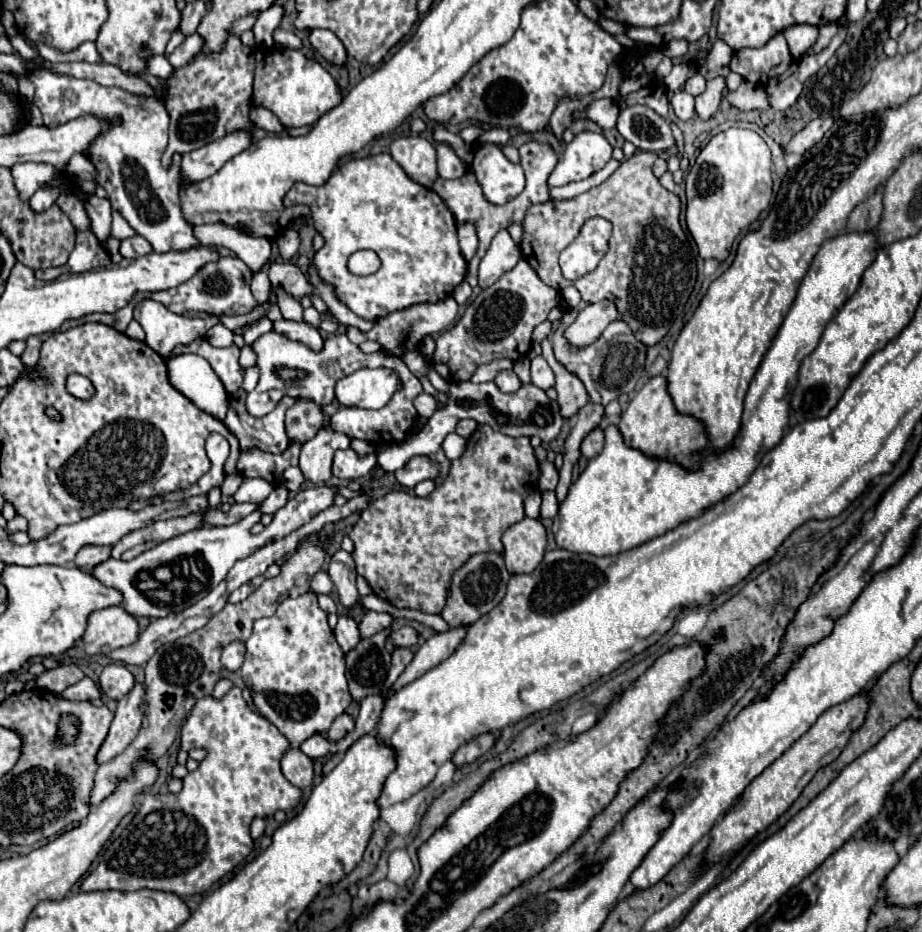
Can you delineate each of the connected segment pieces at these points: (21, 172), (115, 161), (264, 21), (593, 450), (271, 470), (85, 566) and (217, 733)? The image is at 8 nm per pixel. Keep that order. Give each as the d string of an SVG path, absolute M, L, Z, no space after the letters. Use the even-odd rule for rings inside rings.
M25 162L25 164L13 164L11 172L13 172L13 182L15 188L21 196L21 200L29 200L37 188L41 188L45 182L53 180L53 176L59 172L61 168L53 168L51 164L33 164L33 162Z
M33 70L31 80L35 86L33 104L43 114L47 128L61 126L81 116L95 116L111 122L93 144L85 150L85 156L97 168L97 182L107 190L113 210L117 210L129 226L141 234L155 252L183 250L197 246L193 226L183 218L179 208L179 164L181 156L173 156L171 168L163 168L161 156L167 148L169 114L165 104L157 98L137 96L121 88L107 88L95 80L77 80L73 76L57 76L49 70Z
M273 4L273 6L267 8L265 12L257 14L257 20L255 20L255 24L253 24L253 32L255 32L257 44L259 44L261 48L271 48L271 46L273 46L271 32L279 26L283 14L285 14L285 8L279 6L279 4Z
M595 428L593 432L589 432L581 444L581 456L585 456L587 460L591 460L593 456L597 456L603 448L603 430Z
M289 444L289 448L283 454L267 454L261 450L245 450L241 452L237 472L247 478L265 478L273 486L281 484L281 474L287 466L297 466L299 460L299 444Z
M85 546L75 556L75 566L83 572L89 572L89 568L95 568L97 564L105 562L111 556L111 546Z
M231 688L221 700L205 696L191 708L189 718L181 728L181 750L203 748L207 756L199 768L183 778L179 794L147 794L137 816L119 838L103 852L97 870L81 884L81 892L89 890L163 890L179 896L201 894L219 882L227 872L241 864L253 850L249 824L253 818L273 816L277 810L293 810L301 800L301 790L293 786L281 772L281 758L291 748L289 740L269 720L253 712L241 696L241 688Z

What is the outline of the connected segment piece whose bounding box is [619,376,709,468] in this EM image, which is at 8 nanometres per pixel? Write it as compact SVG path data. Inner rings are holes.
M665 376L649 378L649 382L643 384L643 388L635 392L635 396L631 398L627 410L623 412L623 416L619 420L619 430L621 430L627 446L637 448L637 450L645 452L647 456L675 460L675 462L683 464L685 468L697 468L699 466L697 452L701 452L703 448L709 446L709 438L707 438L707 432L705 432L705 426L701 424L701 420L697 420L695 416L689 416L689 414L681 414L675 408L673 400L667 392Z

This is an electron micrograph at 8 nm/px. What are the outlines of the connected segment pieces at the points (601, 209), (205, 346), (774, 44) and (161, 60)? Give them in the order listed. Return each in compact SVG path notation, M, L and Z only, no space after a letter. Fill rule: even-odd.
M639 150L631 158L625 158L603 184L571 200L549 200L531 206L523 222L521 242L523 258L535 268L547 286L555 290L575 286L581 292L581 300L591 304L601 300L619 300L615 302L619 320L625 320L637 340L645 346L655 346L667 334L673 320L681 314L697 278L691 244L679 224L679 196L665 190L653 176L651 166L655 160L655 152ZM593 216L603 216L613 224L611 248L595 272L573 282L565 280L557 264L559 252L577 238L583 222Z
M201 338L201 340L193 340L187 346L183 346L183 344L177 346L173 350L173 356L177 356L177 354L203 356L211 364L211 368L215 370L215 374L219 376L219 380L223 382L223 386L229 394L239 390L241 380L243 380L243 370L239 368L239 348L235 344L229 348L215 348L205 338Z
M777 34L769 44L761 48L737 50L731 62L731 70L739 72L751 84L763 84L769 78L783 74L793 64L787 42L783 34Z
M153 56L147 60L147 70L151 70L153 76L159 76L159 78L169 78L173 76L173 66L169 64L169 60L165 56Z

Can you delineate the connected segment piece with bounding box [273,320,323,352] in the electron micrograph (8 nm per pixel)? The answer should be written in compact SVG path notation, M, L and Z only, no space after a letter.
M279 320L273 322L273 330L289 340L297 340L301 344L305 344L307 348L313 348L313 352L321 350L323 338L319 334L317 328L305 324L305 322L291 322L291 320Z

